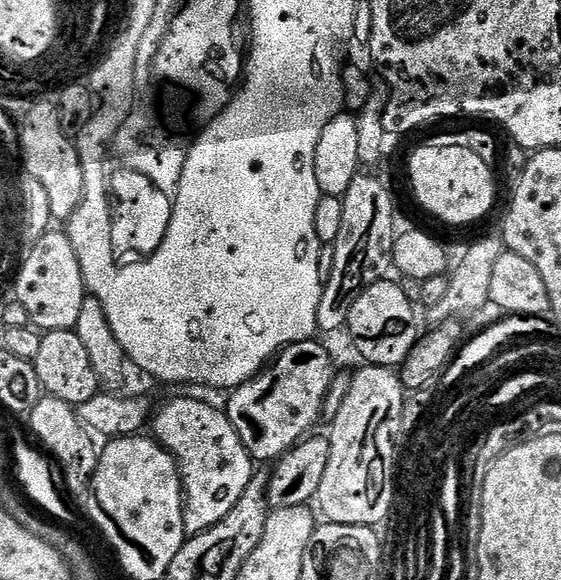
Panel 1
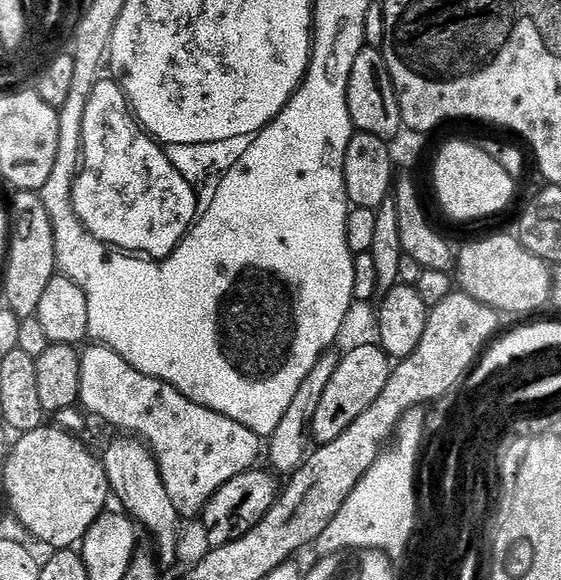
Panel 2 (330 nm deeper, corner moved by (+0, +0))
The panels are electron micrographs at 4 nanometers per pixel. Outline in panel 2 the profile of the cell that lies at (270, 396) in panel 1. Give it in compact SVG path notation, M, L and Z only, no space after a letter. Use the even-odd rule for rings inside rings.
M379 344L361 346L358 350L350 350L349 353L339 357L334 374L330 378L330 386L326 386L326 394L322 394L322 403L318 405L318 411L314 413L310 436L317 445L329 444L362 414L382 394L386 382L392 376L393 361L387 352Z

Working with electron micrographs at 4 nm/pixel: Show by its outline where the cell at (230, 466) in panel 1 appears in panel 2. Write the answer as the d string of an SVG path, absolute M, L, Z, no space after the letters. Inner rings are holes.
M93 343L91 347L80 352L79 407L89 417L97 416L121 428L121 433L135 434L143 441L156 460L166 494L170 494L170 502L181 517L199 517L217 490L226 486L230 478L249 471L259 456L261 459L261 437L246 426L198 406L174 386L134 370L105 344Z

